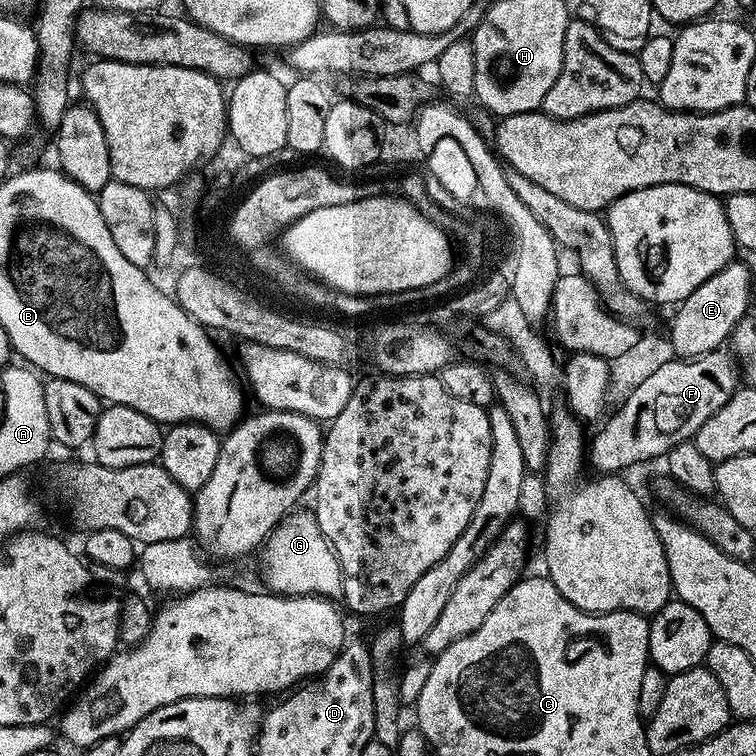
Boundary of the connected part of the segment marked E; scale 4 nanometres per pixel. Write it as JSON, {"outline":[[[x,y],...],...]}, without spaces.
{"outline":[[[733,262],[718,274],[706,278],[694,294],[681,300],[675,309],[676,317],[672,320],[670,339],[675,355],[680,358],[705,356],[707,352],[715,352],[720,344],[731,337],[732,331],[742,317],[749,315],[748,303],[752,300],[752,272],[744,264]]]}

